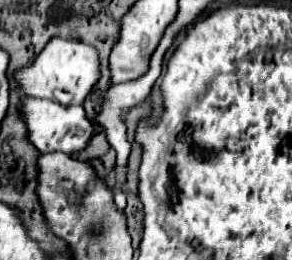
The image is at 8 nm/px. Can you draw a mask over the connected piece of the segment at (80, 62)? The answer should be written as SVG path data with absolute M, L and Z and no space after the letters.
M52 38L28 68L22 68L20 72L16 72L16 78L22 90L22 98L31 96L58 102L54 98L54 91L58 89L72 95L70 105L83 106L86 96L100 80L98 52L94 46L88 46L88 44L80 44L64 38Z

